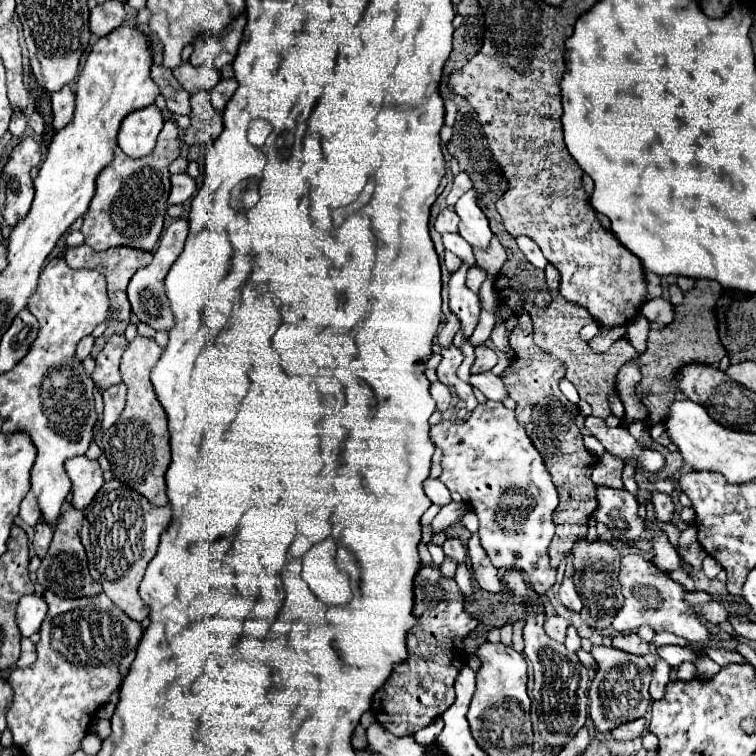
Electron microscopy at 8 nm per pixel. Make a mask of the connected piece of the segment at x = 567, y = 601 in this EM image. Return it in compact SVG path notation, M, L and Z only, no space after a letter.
M565 577L565 579L563 579L563 583L561 583L561 587L559 587L559 593L561 593L561 601L563 601L565 607L575 609L575 611L581 609L581 599L579 599L579 595L577 595L577 591L575 591L575 583L573 583L571 577Z

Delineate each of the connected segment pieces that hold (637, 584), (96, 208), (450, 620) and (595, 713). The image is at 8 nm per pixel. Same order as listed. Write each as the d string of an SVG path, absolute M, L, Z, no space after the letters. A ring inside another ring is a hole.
M625 555L621 559L621 571L619 571L619 583L625 597L625 605L617 613L613 621L613 629L617 633L635 633L639 627L649 625L655 633L669 631L673 635L679 635L687 639L691 645L695 643L711 643L713 635L707 631L707 627L701 623L699 615L691 605L685 603L685 587L673 581L667 573L659 571L651 561L643 559L641 555Z
M165 121L157 147L153 155L145 159L129 159L119 147L115 159L97 177L97 191L91 209L85 213L81 233L85 235L85 245L95 251L105 251L111 247L133 247L141 251L153 251L163 229L167 197L171 191L169 165L179 157L179 129L173 121Z
M423 565L415 579L415 615L419 623L407 635L409 659L405 665L395 664L391 677L377 697L373 697L371 711L375 719L393 735L415 735L419 729L433 723L455 701L453 683L461 667L465 665L465 635L477 625L477 621L465 611L463 593L453 579L441 575L439 567Z
M595 645L591 649L599 669L589 689L589 715L599 733L609 733L615 727L639 719L649 711L649 683L651 683L651 667L643 657L629 655L625 651L617 651L615 647Z

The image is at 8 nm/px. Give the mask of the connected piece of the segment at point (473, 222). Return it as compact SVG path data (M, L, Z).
M475 191L465 193L457 205L455 205L457 215L461 217L459 223L459 235L469 243L472 247L486 249L494 236L487 217L483 215L483 211L477 205L477 195Z

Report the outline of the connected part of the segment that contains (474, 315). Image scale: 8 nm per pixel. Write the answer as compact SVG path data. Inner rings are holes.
M461 265L455 273L451 273L449 279L449 307L461 321L463 337L471 337L471 333L477 327L479 321L479 297L465 285L465 273L467 265Z

